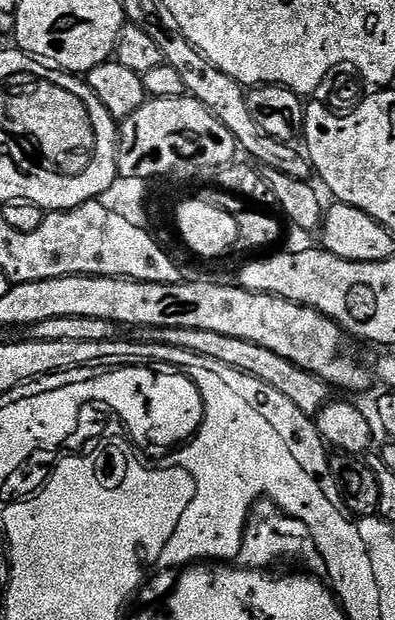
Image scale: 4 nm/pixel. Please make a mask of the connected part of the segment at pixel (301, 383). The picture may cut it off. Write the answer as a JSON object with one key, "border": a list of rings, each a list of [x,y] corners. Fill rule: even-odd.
{"border":[[[160,328],[157,332],[162,343],[180,348],[186,352],[197,354],[201,358],[213,358],[213,362],[221,362],[233,370],[241,370],[261,382],[265,386],[273,386],[277,394],[285,394],[301,414],[316,417],[318,412],[332,399],[333,389],[317,374],[309,370],[301,370],[289,358],[281,358],[281,354],[273,354],[273,350],[265,350],[265,346],[257,346],[257,342],[245,342],[245,338],[229,338],[229,334],[213,334],[213,330],[185,330],[184,328]]]}

